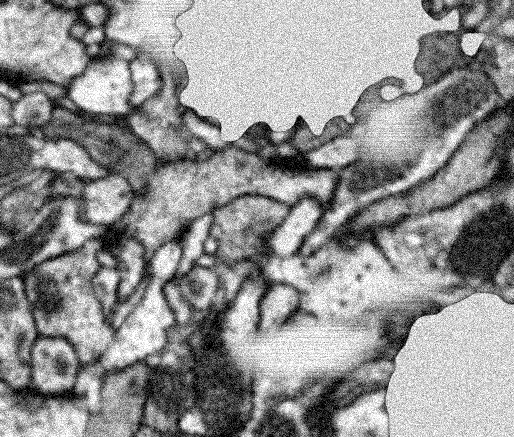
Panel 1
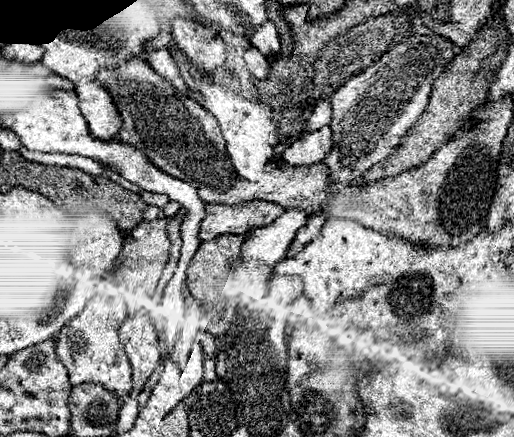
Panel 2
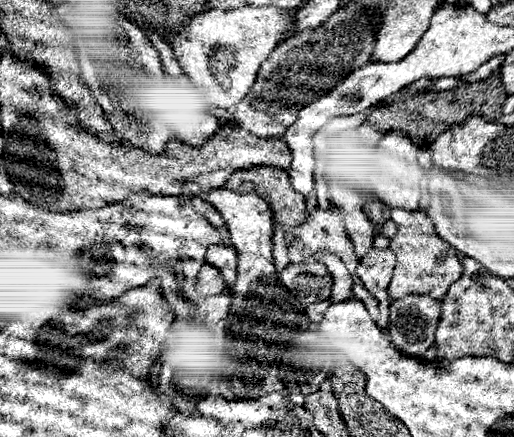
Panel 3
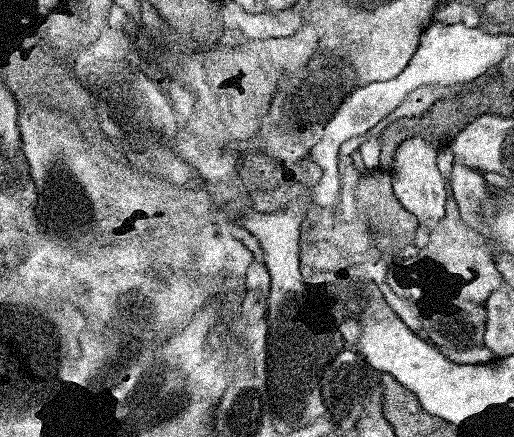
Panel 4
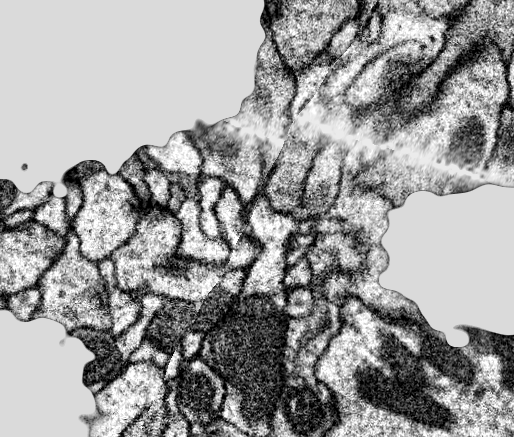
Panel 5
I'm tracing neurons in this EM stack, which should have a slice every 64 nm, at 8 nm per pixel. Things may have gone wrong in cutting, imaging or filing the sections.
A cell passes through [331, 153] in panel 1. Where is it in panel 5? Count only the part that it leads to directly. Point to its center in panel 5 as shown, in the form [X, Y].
[322, 184]

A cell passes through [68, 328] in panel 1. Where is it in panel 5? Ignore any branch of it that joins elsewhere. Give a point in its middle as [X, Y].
[74, 296]

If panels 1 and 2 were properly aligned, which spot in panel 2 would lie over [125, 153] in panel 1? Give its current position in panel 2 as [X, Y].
[92, 192]

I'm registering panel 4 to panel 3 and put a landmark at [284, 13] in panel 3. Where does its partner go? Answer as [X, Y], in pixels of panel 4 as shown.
[280, 43]

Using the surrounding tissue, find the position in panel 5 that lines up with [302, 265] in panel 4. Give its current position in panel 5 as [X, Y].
[246, 270]

